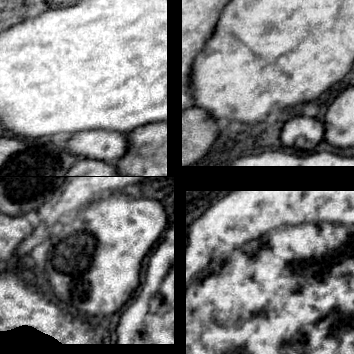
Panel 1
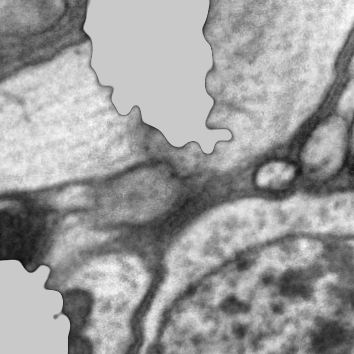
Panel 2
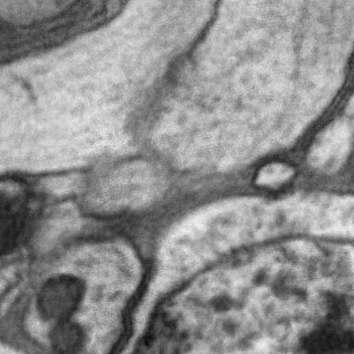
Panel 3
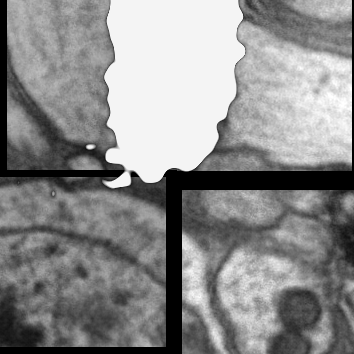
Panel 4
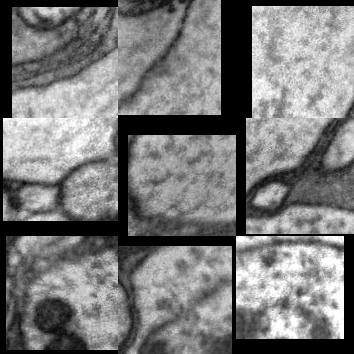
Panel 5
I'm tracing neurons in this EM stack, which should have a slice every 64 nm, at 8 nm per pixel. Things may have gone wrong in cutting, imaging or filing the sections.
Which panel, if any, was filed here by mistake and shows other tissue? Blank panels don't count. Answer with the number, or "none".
none

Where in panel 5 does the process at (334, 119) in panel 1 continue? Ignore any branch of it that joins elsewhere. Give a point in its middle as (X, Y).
(352, 138)

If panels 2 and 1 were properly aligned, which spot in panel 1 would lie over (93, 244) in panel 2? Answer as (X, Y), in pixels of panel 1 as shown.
(105, 185)

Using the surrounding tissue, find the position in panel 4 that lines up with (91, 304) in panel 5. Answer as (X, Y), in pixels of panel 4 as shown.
(263, 297)

